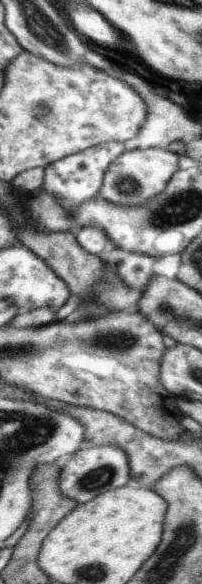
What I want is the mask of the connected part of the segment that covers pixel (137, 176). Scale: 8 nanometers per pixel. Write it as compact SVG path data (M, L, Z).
M141 146L137 149L123 152L107 170L101 186L101 196L112 203L124 205L139 205L157 198L179 170L179 154L157 147Z

